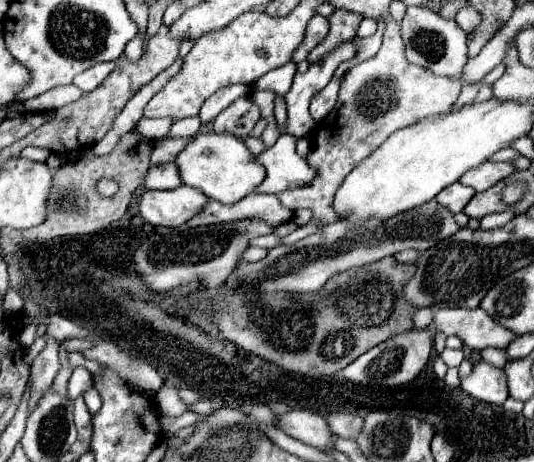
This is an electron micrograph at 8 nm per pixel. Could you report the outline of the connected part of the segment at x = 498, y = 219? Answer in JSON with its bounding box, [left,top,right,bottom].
[481,211,513,231]

